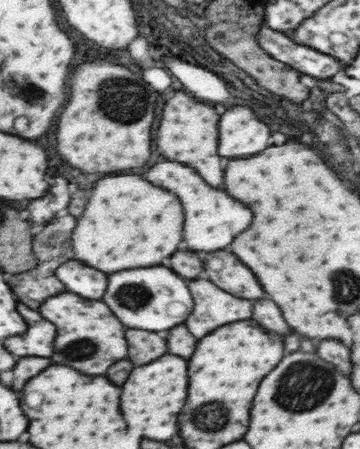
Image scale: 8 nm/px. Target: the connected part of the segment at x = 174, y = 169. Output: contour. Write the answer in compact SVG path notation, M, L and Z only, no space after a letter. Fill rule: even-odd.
M178 162L154 164L152 168L148 168L144 178L148 178L148 182L152 182L154 186L172 190L172 194L180 194L180 202L184 202L184 218L188 218L188 222L184 222L184 244L188 250L194 250L194 252L222 250L224 246L232 242L234 236L246 230L252 220L252 212L246 206L232 200L224 192L206 186L200 180L200 176L194 174L192 168L182 166Z

